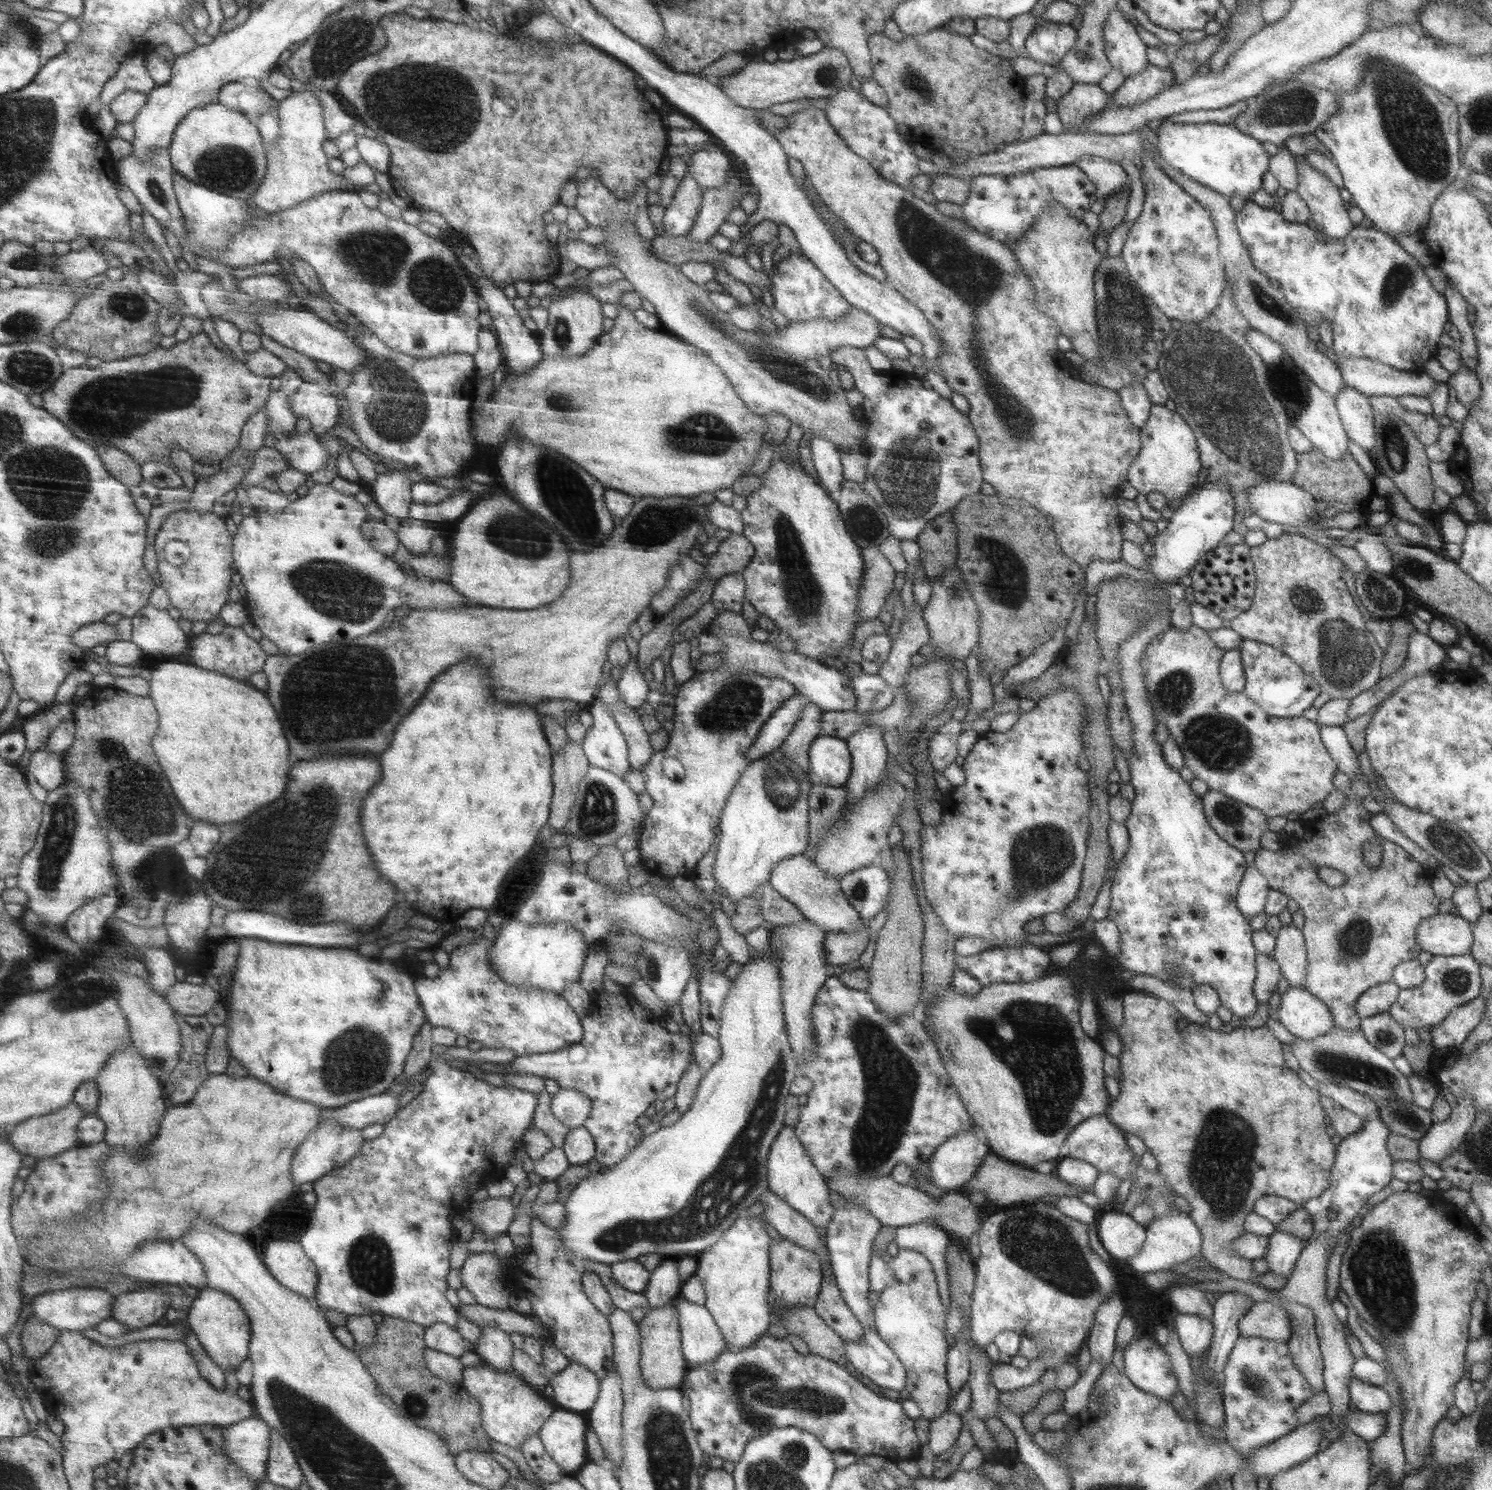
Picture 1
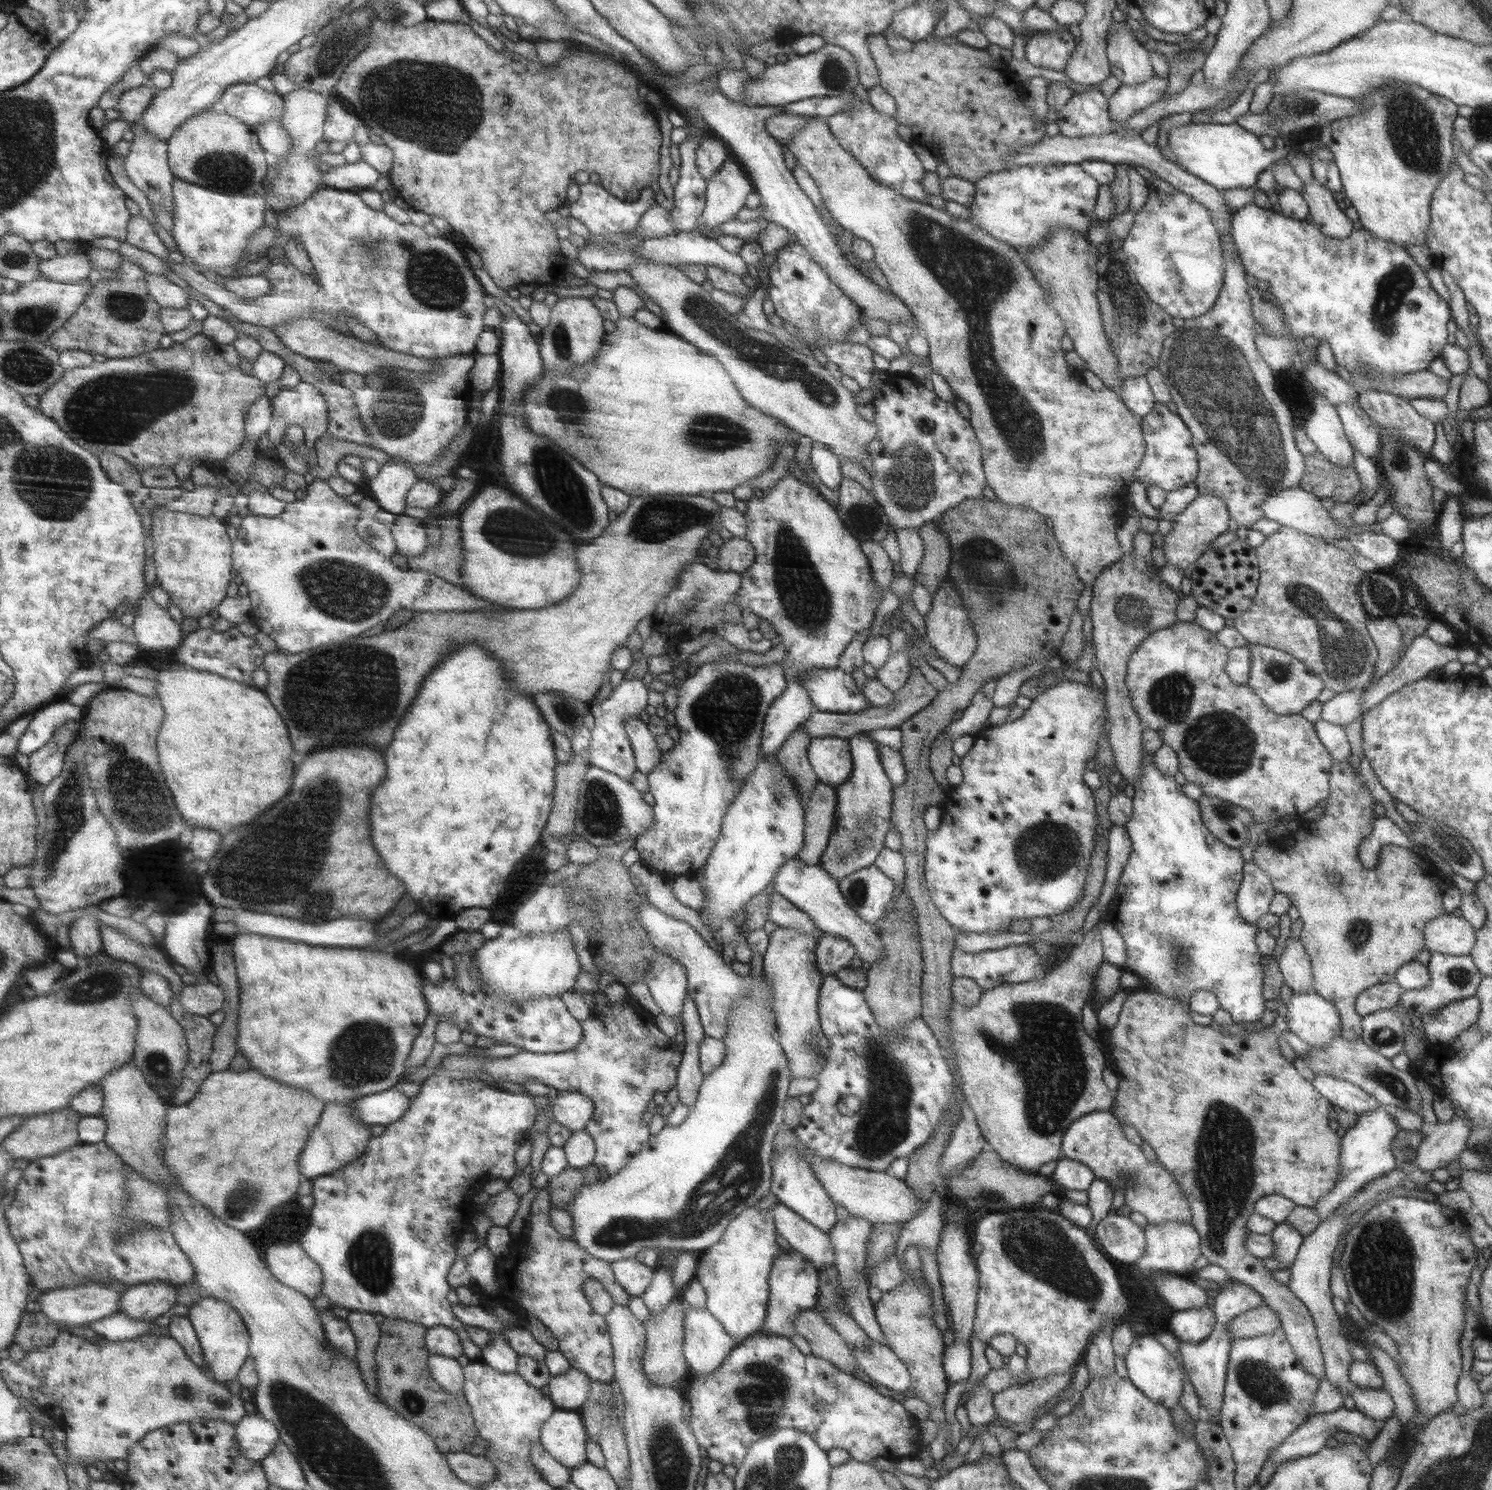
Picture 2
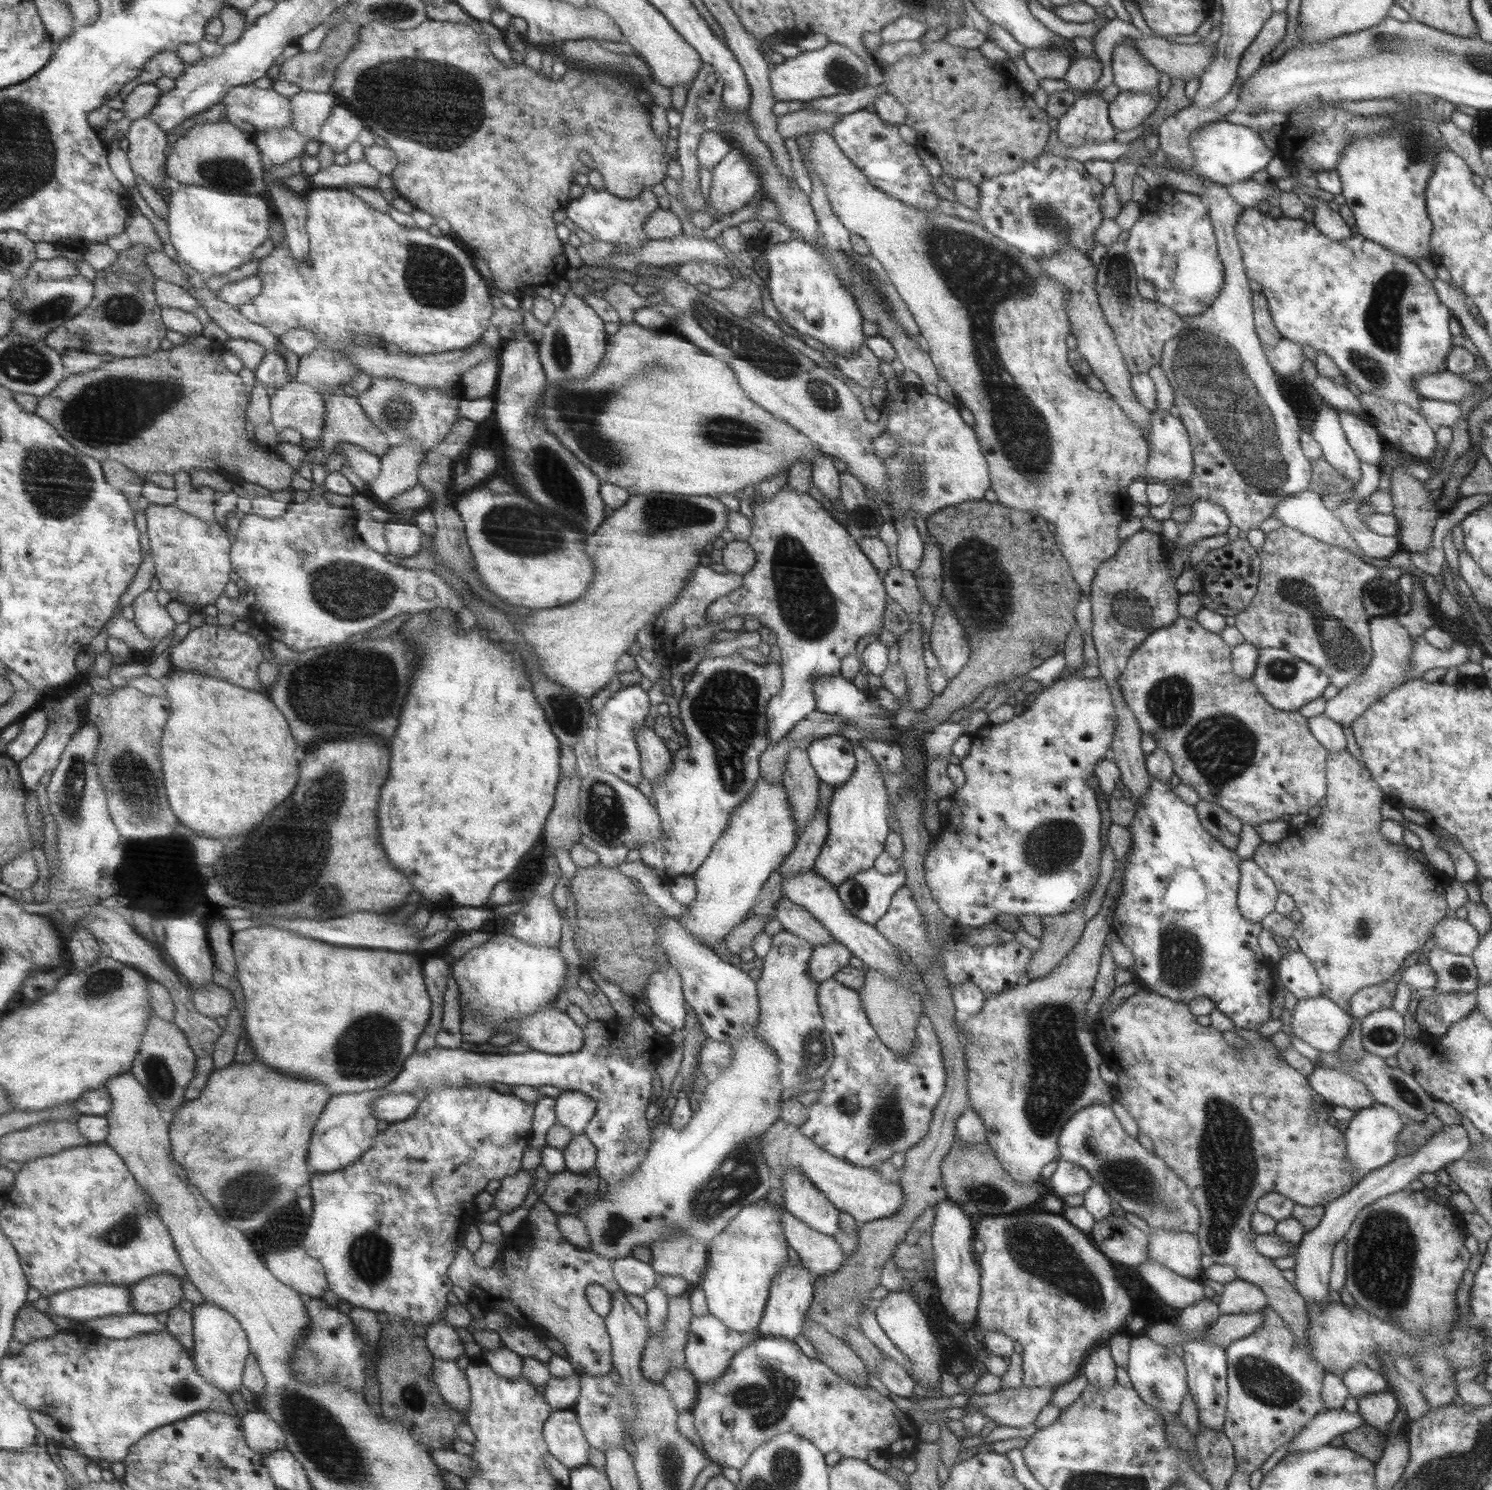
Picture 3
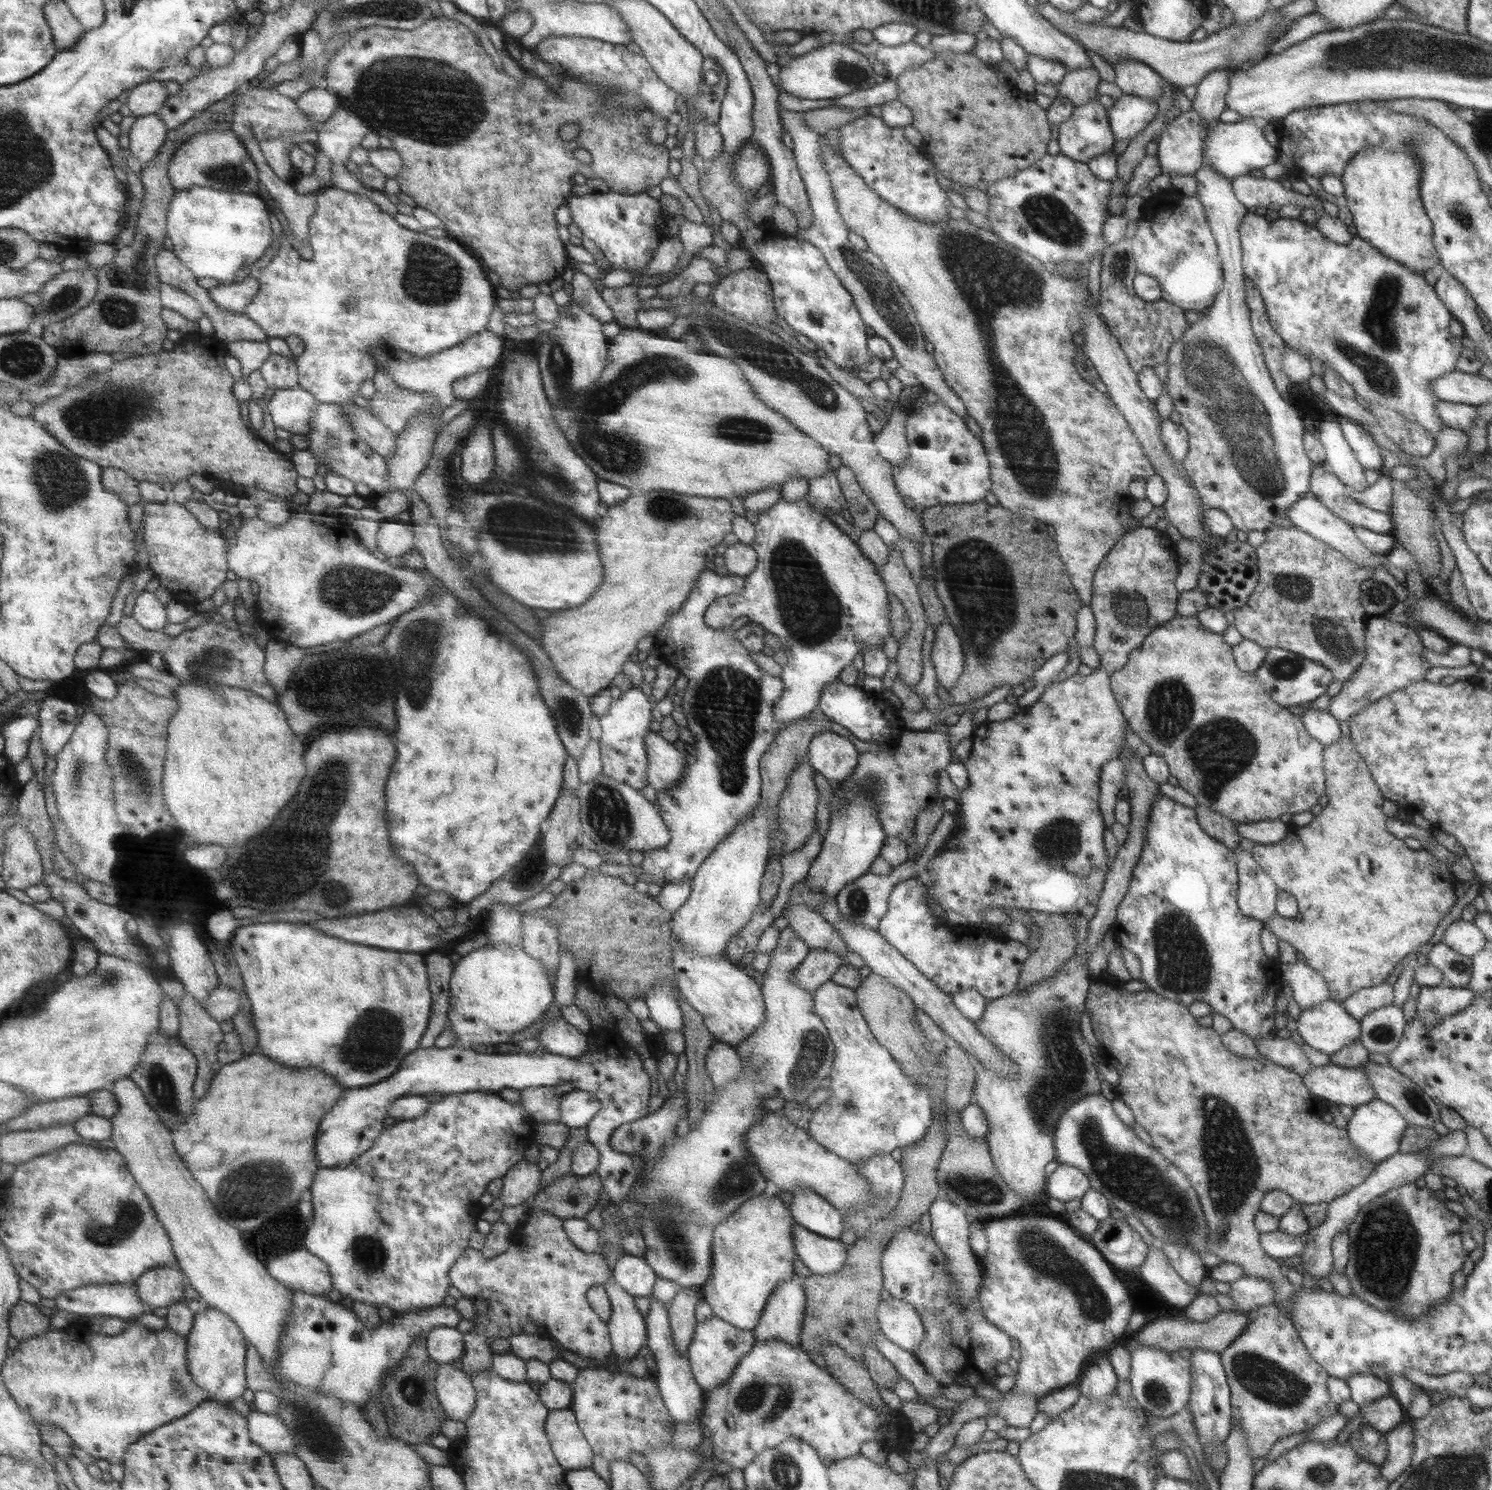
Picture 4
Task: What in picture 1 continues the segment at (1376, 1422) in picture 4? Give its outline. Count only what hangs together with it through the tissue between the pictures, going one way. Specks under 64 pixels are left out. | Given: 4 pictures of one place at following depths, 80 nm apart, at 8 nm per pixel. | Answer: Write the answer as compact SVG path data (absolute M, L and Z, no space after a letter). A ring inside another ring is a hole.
M1351 1377L1349 1392L1354 1406L1359 1412L1368 1414L1386 1414L1391 1407L1387 1390Z

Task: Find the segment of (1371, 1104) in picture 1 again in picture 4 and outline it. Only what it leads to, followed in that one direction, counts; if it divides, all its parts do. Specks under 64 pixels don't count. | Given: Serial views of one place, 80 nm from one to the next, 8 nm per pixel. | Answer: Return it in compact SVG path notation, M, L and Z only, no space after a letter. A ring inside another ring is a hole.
M1330 1062L1324 1066L1313 1066L1310 1072L1301 1077L1304 1086L1314 1096L1337 1106L1346 1104L1356 1108L1376 1098L1364 1065L1354 1068Z

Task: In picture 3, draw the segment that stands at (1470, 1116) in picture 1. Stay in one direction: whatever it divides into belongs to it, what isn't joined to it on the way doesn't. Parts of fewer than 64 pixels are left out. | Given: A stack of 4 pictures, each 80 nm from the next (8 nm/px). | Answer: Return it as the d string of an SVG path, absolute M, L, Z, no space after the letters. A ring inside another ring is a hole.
M1462 1125L1444 1126L1440 1133L1434 1133L1428 1143L1424 1144L1414 1155L1396 1157L1392 1163L1382 1166L1366 1178L1358 1181L1349 1192L1325 1205L1322 1220L1312 1230L1305 1231L1300 1244L1296 1248L1296 1280L1293 1283L1296 1290L1303 1296L1307 1303L1325 1305L1330 1300L1328 1287L1332 1269L1334 1246L1339 1240L1345 1238L1355 1216L1367 1205L1376 1202L1390 1194L1409 1188L1410 1184L1424 1173L1436 1173L1444 1169L1446 1164L1456 1162L1469 1154L1471 1143L1468 1134Z

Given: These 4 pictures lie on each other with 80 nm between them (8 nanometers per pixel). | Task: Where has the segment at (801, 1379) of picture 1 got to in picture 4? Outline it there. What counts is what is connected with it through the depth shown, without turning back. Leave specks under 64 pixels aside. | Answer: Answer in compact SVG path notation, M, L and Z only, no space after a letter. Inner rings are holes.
M756 1341L752 1350L740 1359L729 1381L705 1392L703 1405L700 1427L704 1437L712 1441L715 1459L740 1470L752 1464L766 1449L791 1437L807 1442L822 1459L836 1461L860 1455L860 1447L869 1440L877 1440L890 1448L902 1448L902 1442L908 1442L914 1434L902 1411L890 1408L886 1402L883 1408L872 1408L858 1401L829 1371L813 1363L800 1345L792 1346L782 1341Z

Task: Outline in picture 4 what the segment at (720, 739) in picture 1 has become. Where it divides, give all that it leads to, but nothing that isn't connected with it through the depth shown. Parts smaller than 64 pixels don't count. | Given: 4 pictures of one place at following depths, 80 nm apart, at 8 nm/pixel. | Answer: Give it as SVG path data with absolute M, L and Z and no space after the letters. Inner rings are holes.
M705 569L681 610L654 636L655 647L661 655L662 650L684 650L684 660L679 673L688 678L688 686L685 688L682 710L688 720L689 730L697 740L696 756L685 751L687 766L682 781L667 790L657 792L660 814L671 832L671 839L666 846L643 852L641 870L649 882L658 886L664 886L667 882L691 881L702 861L734 832L739 822L746 820L753 813L761 800L760 765L763 754L769 750L778 733L785 727L774 718L774 705L785 691L783 681L778 676L764 672L752 661L741 640L734 638L736 630L750 622L749 618L741 616L732 626L720 630L710 628L705 623L705 612L712 602L730 593L740 593L744 590L744 578L732 574L721 576L715 571Z

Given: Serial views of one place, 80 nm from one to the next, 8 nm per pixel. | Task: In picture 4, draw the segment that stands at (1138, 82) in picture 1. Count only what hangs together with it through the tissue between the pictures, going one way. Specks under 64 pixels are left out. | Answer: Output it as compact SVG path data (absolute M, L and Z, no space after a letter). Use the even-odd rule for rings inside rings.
M1124 94L1108 111L1115 140L1132 140L1153 121L1158 113L1157 102Z

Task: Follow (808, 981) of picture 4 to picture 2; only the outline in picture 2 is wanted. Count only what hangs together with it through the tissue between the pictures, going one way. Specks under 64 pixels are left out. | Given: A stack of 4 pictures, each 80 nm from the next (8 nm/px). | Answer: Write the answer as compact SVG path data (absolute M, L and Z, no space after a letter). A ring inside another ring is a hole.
M825 933L817 942L816 968L824 977L835 975L840 969L850 966L854 956L858 954L849 940Z

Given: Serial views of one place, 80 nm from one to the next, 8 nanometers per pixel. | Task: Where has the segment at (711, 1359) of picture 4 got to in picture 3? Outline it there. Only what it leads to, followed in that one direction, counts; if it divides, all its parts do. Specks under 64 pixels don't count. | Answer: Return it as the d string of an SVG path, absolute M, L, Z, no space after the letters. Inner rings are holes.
M710 1313L706 1316L693 1315L685 1348L686 1365L698 1383L714 1382L728 1370L734 1355L746 1348L757 1337L757 1332L739 1333L728 1328L719 1318Z

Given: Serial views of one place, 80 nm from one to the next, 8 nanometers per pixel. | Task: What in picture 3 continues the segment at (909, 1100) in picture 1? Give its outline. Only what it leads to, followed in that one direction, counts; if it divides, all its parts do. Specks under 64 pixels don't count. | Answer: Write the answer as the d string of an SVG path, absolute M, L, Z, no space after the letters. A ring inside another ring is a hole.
M832 977L818 984L817 997L823 1023L835 1046L835 1057L822 1078L825 1083L818 1091L817 1103L807 1107L808 1119L800 1127L800 1132L835 1158L853 1166L874 1168L880 1162L890 1160L894 1152L906 1152L928 1135L936 1103L946 1090L947 1076L940 1041L931 1018L923 1012L917 1026L916 1045L905 1058L900 1058L879 1039L862 1008L857 990Z

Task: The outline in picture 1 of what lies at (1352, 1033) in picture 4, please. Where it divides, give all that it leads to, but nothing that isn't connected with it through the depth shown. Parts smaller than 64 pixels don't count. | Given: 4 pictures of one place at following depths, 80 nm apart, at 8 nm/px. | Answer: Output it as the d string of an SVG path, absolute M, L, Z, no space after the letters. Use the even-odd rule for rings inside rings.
M1290 986L1281 995L1281 1005L1274 1016L1302 1040L1316 1040L1335 1027L1328 1005L1309 990L1297 986Z

